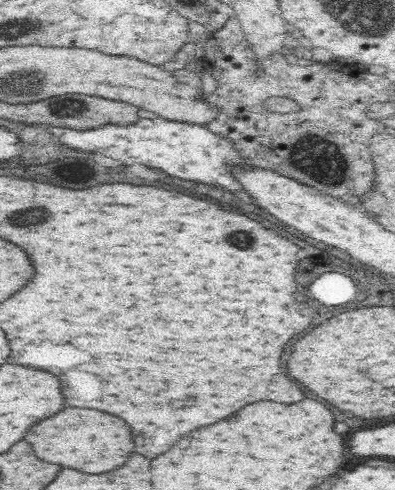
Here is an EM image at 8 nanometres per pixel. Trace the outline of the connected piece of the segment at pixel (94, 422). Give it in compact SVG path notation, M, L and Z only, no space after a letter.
M62 408L60 412L32 424L22 438L32 446L36 458L88 474L98 474L120 466L132 450L130 430L120 418L82 408Z

